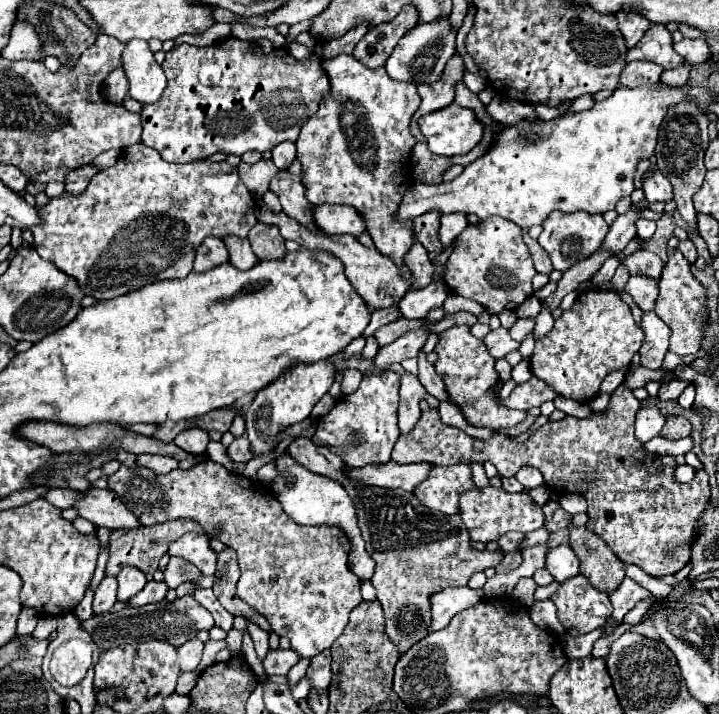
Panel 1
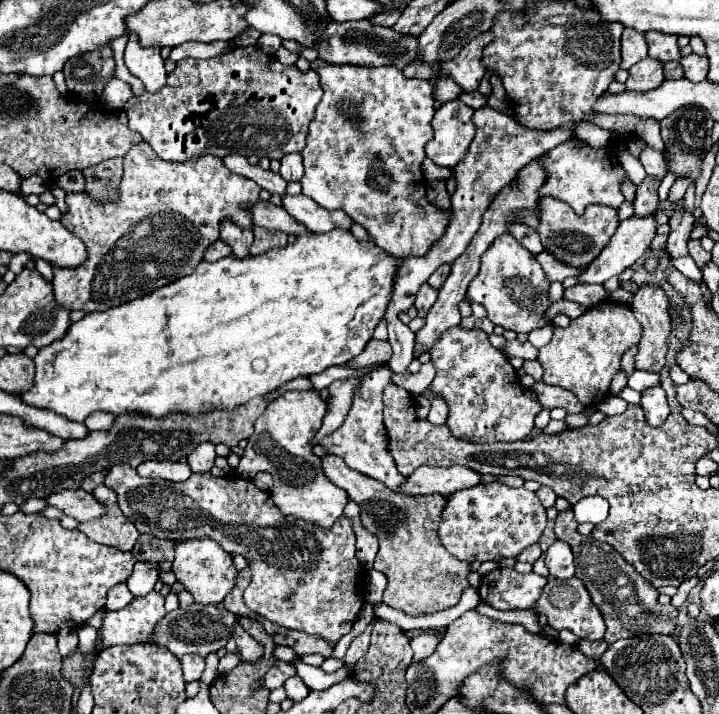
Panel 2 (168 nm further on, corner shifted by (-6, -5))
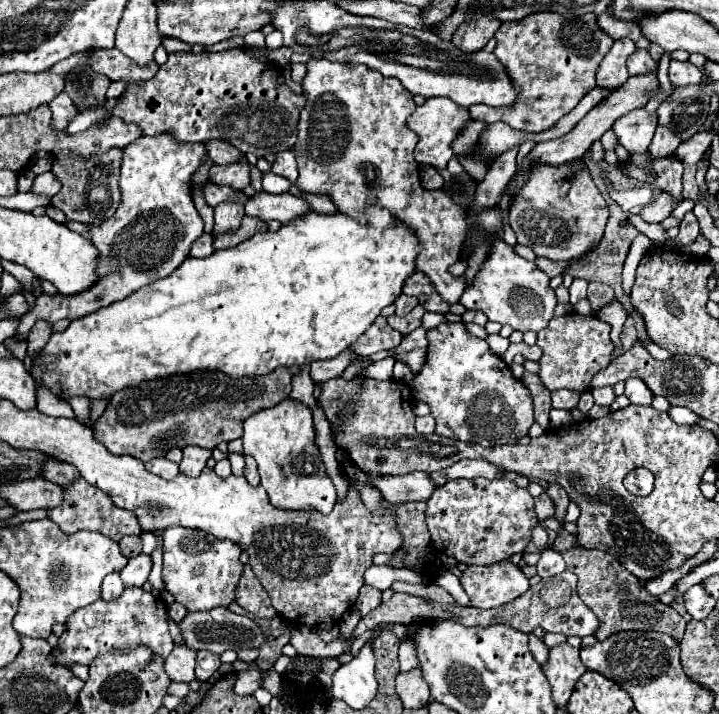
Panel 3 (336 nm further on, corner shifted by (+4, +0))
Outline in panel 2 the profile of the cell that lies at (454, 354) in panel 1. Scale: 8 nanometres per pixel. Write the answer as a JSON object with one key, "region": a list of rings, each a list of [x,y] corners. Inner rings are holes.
{"region":[[[451,327],[431,349],[431,363],[437,369],[431,389],[447,401],[447,427],[455,437],[473,443],[521,441],[533,431],[533,421],[541,405],[529,389],[521,387],[517,371],[509,359],[489,343],[485,331]]]}

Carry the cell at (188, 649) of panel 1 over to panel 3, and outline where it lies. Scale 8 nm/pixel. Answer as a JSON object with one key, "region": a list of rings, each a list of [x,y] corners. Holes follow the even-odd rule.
{"region":[[[175,646],[173,652],[165,658],[165,672],[173,682],[191,682],[195,680],[195,650],[187,646]]]}

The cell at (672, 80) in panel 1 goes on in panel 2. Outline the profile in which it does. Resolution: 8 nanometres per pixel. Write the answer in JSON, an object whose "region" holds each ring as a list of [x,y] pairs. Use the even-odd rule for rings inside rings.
{"region":[[[671,61],[664,65],[665,79],[680,79],[684,77],[684,70],[679,62]]]}

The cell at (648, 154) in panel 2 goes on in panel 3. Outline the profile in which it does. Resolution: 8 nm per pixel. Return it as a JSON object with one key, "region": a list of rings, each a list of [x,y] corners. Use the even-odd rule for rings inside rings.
{"region":[[[645,108],[631,110],[629,114],[613,122],[613,132],[617,140],[631,152],[647,152],[653,132],[657,128],[657,112],[649,114]]]}

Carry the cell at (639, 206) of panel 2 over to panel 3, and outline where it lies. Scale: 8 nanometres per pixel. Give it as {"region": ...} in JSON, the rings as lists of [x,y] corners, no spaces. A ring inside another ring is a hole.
{"region":[[[659,126],[653,140],[651,140],[649,152],[651,152],[653,158],[671,156],[677,150],[679,144],[681,144],[681,138],[677,138],[677,134],[673,134],[673,130],[669,130],[665,126]]]}

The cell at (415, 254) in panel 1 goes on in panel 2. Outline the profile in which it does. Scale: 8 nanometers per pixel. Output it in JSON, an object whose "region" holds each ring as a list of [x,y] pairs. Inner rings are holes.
{"region":[[[423,283],[423,287],[419,289],[417,293],[417,301],[415,301],[415,309],[421,317],[427,315],[427,311],[431,309],[431,305],[435,303],[437,299],[437,289],[433,289],[429,283]]]}

